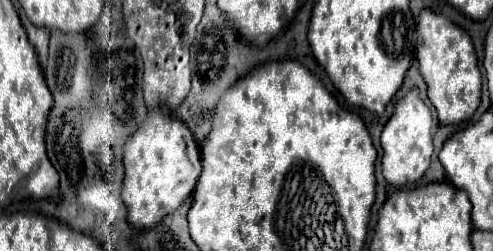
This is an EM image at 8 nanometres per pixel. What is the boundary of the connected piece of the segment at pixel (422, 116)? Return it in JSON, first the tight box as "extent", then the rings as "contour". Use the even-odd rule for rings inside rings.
{"extent":[381,87,433,187],"contour":[[[413,87],[403,99],[397,101],[395,113],[381,131],[381,147],[383,147],[381,169],[389,185],[399,187],[413,183],[427,171],[433,155],[433,121],[431,121],[431,111],[425,107],[423,99],[419,97],[417,87]]]}

